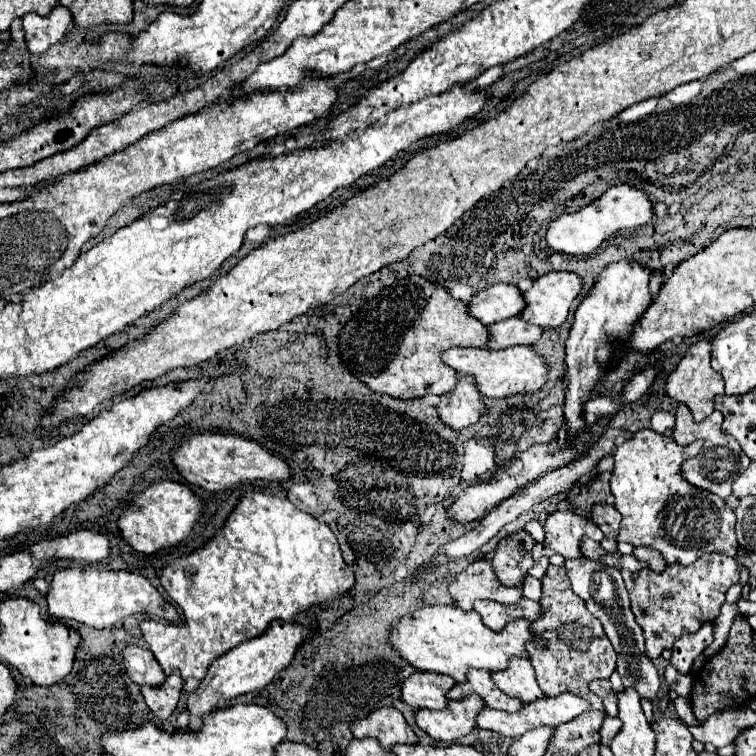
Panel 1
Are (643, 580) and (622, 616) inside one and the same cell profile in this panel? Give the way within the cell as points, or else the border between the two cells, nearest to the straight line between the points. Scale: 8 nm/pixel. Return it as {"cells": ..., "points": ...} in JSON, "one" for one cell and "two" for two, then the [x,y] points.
{"cells":"two","points":[[620,571],[625,588],[629,593],[631,610],[635,615],[637,624],[643,631],[646,655],[648,655],[649,660],[653,661]]}

